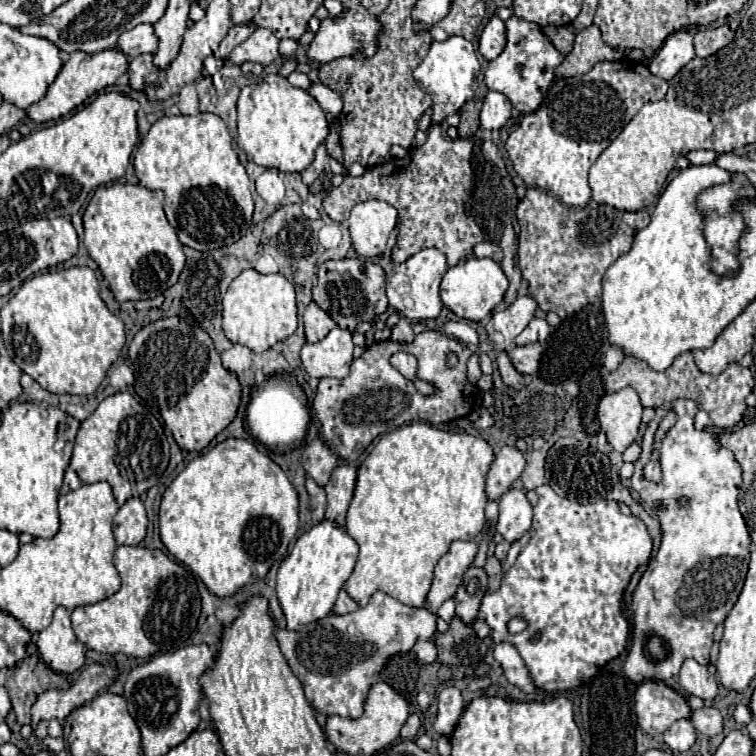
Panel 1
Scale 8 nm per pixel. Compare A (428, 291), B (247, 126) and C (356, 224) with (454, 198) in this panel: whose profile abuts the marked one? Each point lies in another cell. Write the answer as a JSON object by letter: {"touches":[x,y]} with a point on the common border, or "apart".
{"A":{"touches":[420,250]},"B":"apart","C":{"touches":[377,199]}}

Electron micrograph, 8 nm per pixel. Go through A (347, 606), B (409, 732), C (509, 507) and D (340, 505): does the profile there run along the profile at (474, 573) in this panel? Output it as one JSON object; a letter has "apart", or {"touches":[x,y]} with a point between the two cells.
{"A":"apart","B":"apart","C":"apart","D":"apart"}

